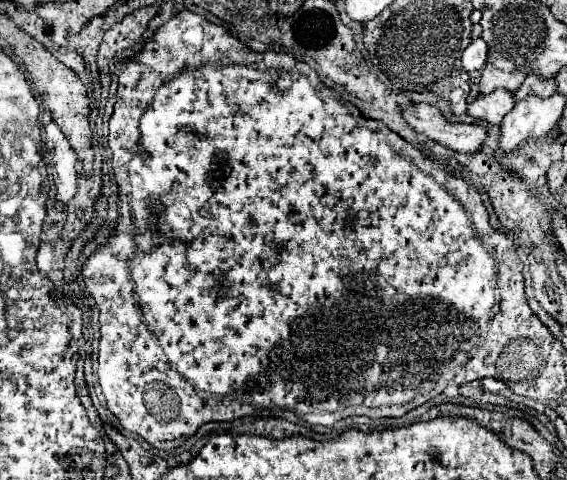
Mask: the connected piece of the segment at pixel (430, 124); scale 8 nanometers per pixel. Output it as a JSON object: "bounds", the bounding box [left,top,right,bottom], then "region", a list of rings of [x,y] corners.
{"bounds":[403,104,487,152],"region":[[[411,104],[403,110],[405,120],[435,142],[449,146],[457,152],[479,152],[487,140],[487,128],[481,124],[453,122],[443,116],[443,112],[431,104]]]}

